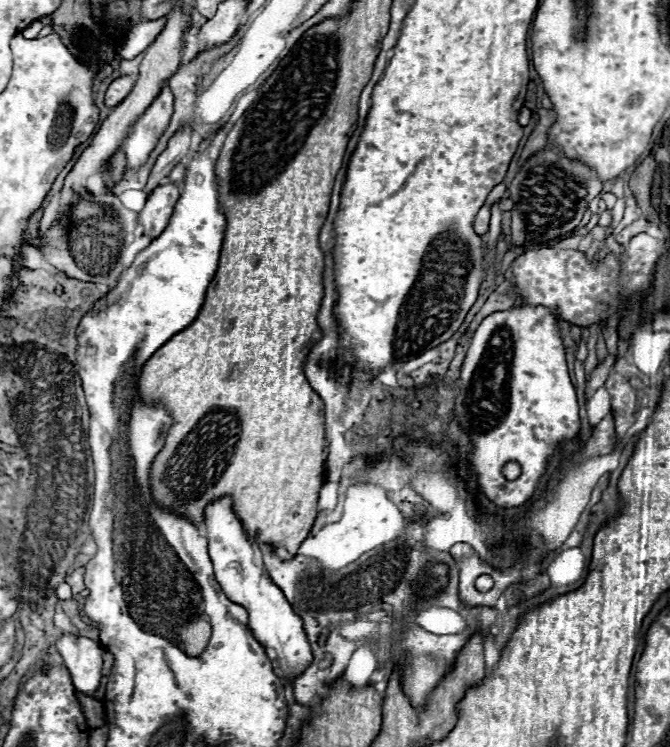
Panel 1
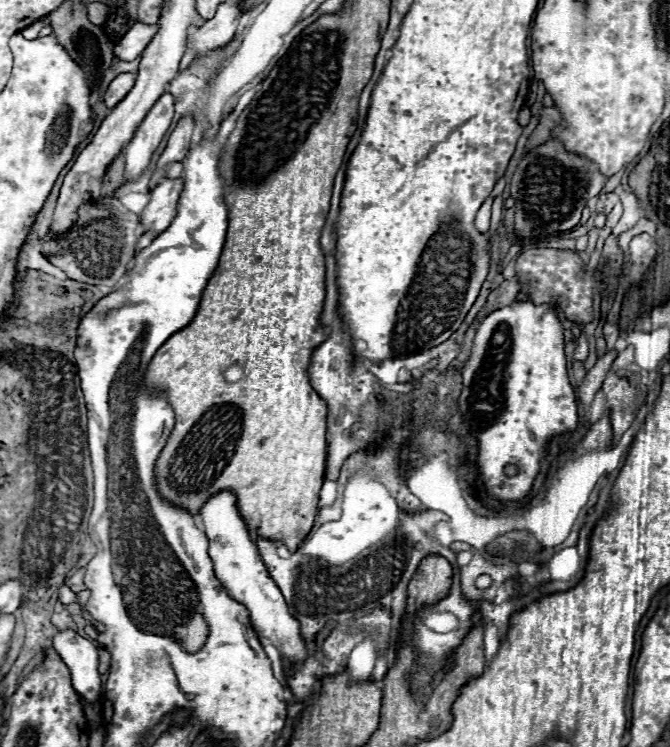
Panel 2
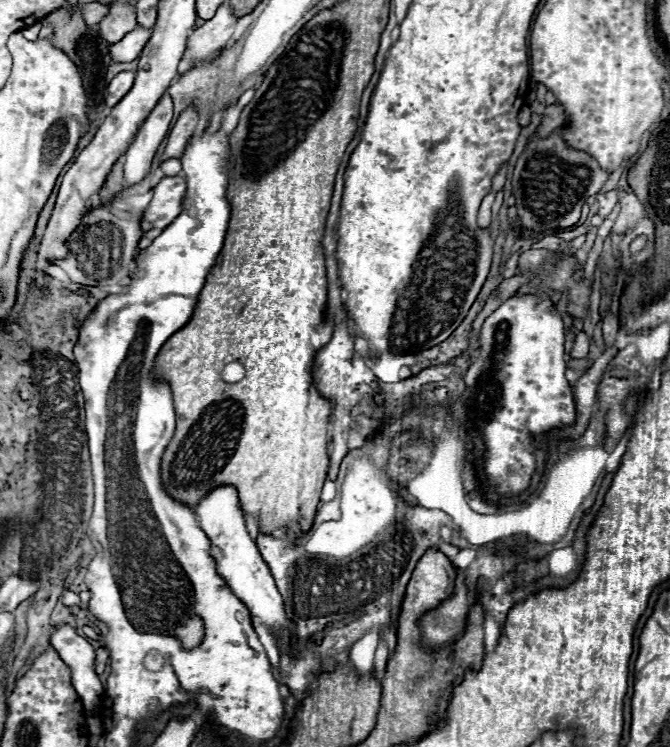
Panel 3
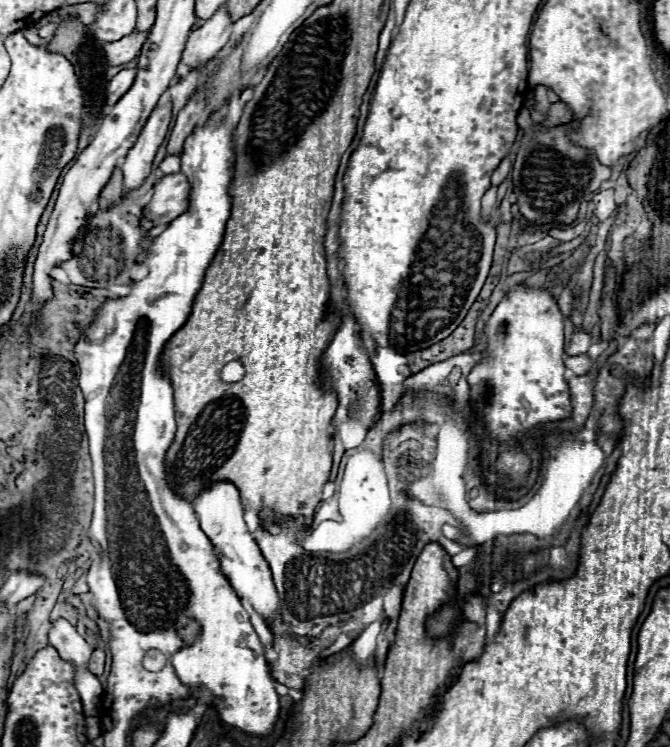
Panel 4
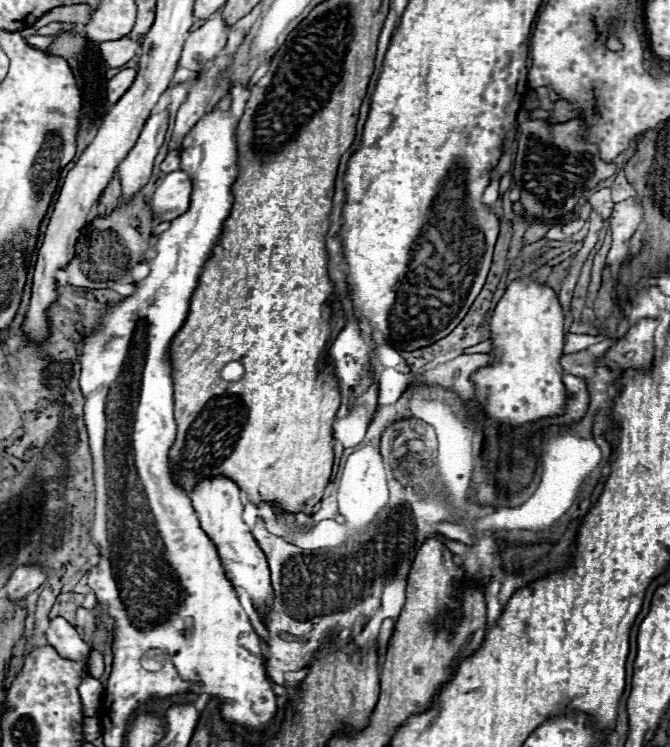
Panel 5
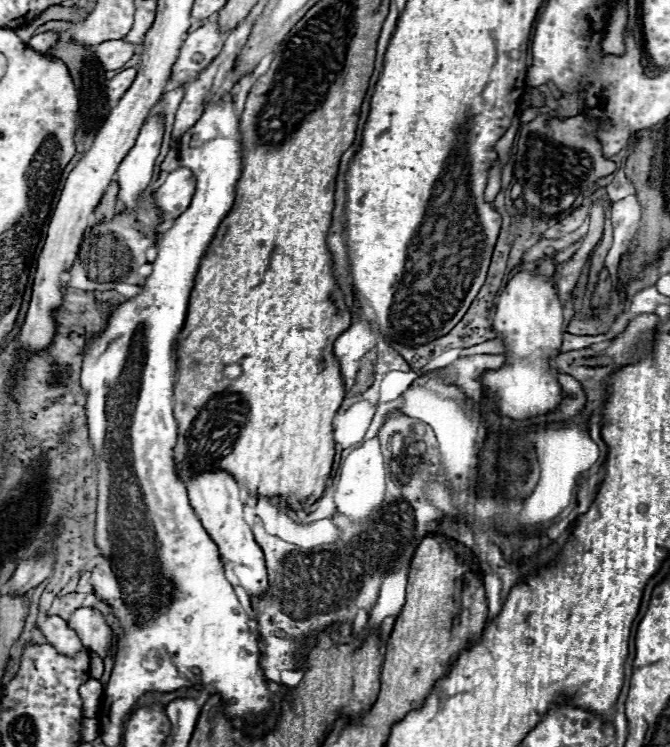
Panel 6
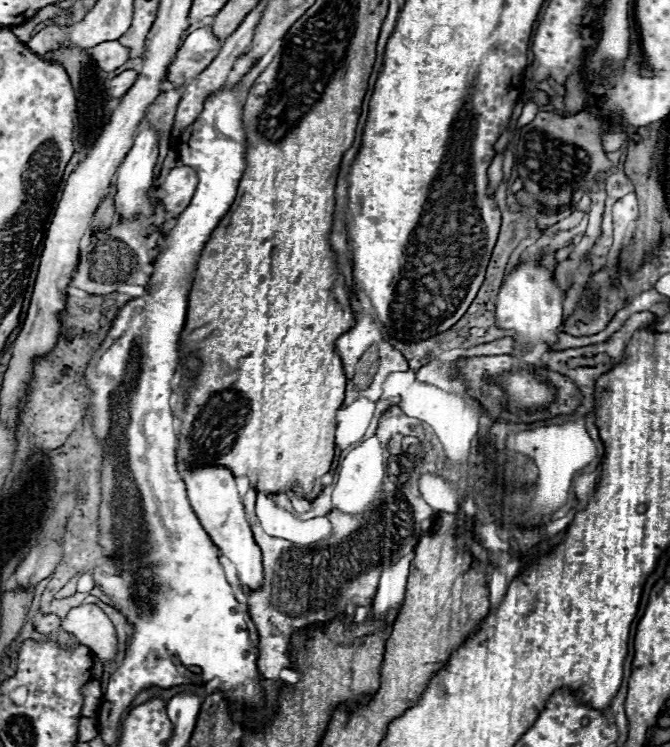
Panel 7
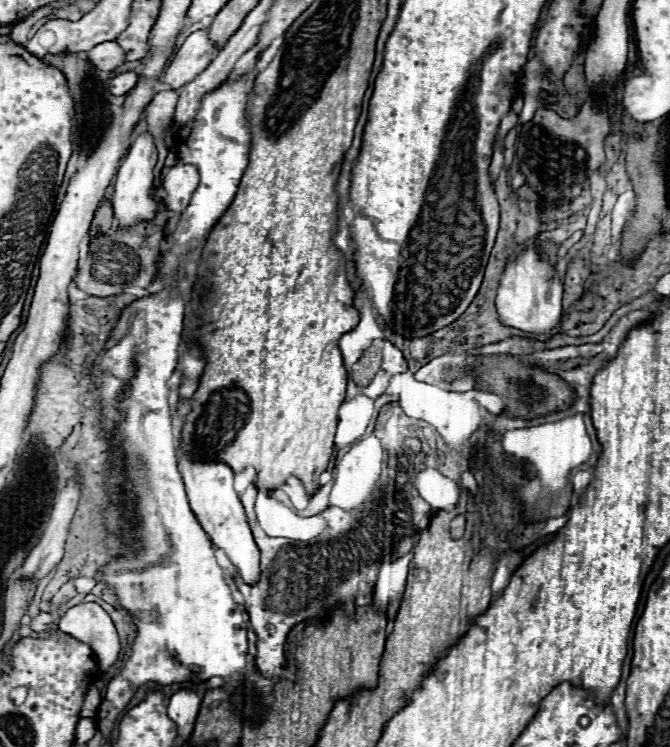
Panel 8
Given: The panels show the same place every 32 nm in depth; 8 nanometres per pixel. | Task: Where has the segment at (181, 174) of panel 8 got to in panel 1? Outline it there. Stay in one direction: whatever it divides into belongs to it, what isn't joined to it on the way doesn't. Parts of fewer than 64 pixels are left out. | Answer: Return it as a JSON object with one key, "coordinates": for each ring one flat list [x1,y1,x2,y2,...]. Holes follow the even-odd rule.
{"coordinates":[[170,182,170,184,160,184,158,188,154,188,144,210,138,216,138,224,144,228,144,234,156,238,158,234,164,232,164,228,168,226,174,214,178,196,180,196,178,184]]}

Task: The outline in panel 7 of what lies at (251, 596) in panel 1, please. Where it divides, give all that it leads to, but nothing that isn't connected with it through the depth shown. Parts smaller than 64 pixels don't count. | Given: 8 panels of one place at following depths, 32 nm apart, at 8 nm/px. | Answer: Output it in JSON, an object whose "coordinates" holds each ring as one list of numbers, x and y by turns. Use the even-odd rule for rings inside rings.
{"coordinates":[[186,466,184,482,192,510,196,512,200,524,204,526,212,542,224,552,228,560,234,562,240,584,248,588,258,588,258,584,262,584,264,580,262,552,252,538,250,524,246,522,244,506,234,484,234,474,224,466]]}

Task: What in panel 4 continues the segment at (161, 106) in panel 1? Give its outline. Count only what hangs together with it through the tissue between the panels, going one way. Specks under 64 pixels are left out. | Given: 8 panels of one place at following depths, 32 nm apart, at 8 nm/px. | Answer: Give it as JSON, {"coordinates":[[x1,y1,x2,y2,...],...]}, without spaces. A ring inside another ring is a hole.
{"coordinates":[[170,104,156,108,146,120,136,144,130,148,130,152,124,158,124,164,120,166,124,178,124,194,142,186,144,180,150,176,154,156,160,144,164,142,168,124,170,124]]}

